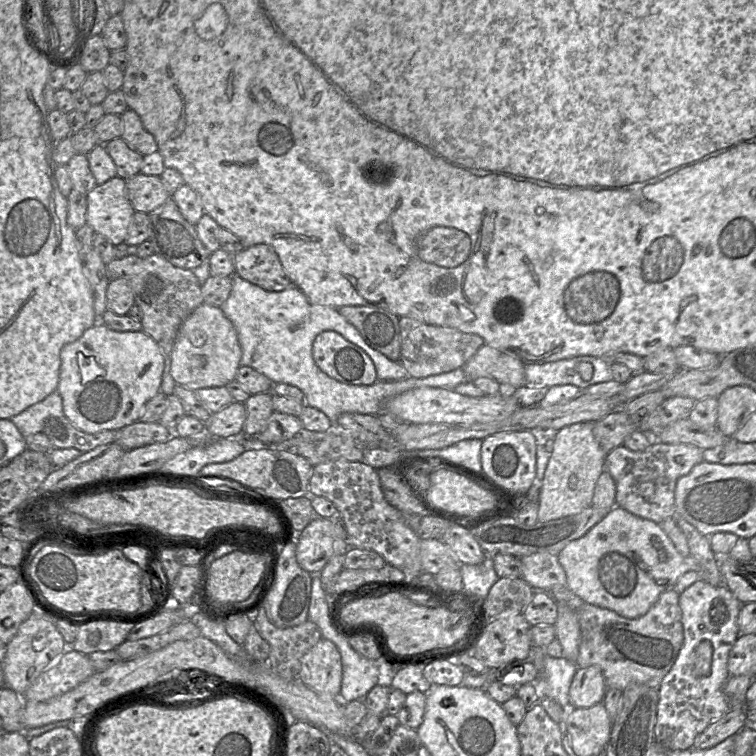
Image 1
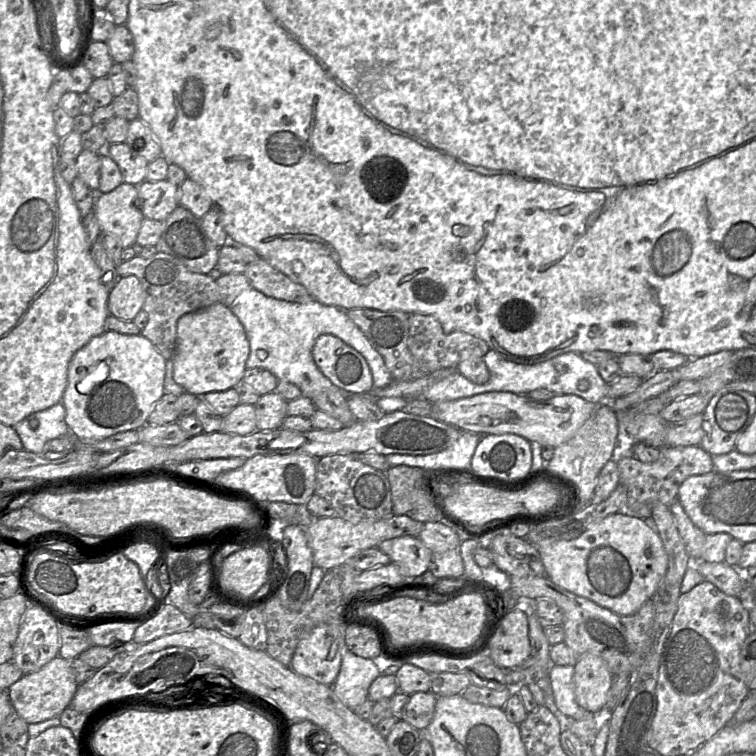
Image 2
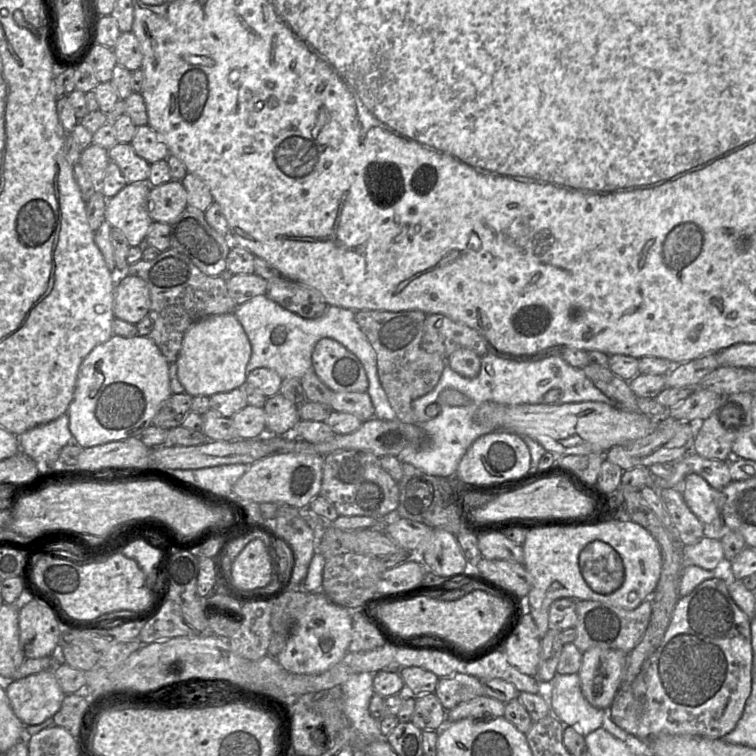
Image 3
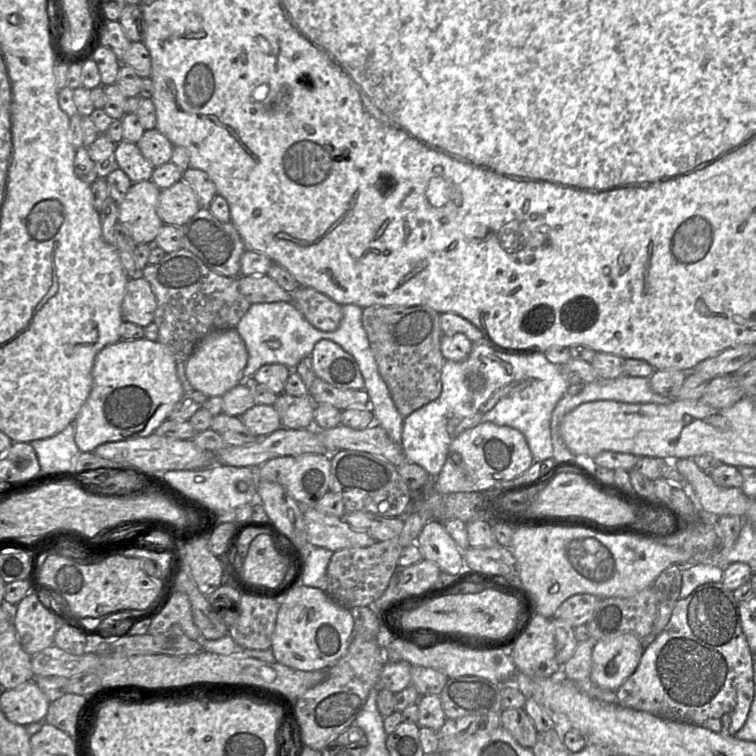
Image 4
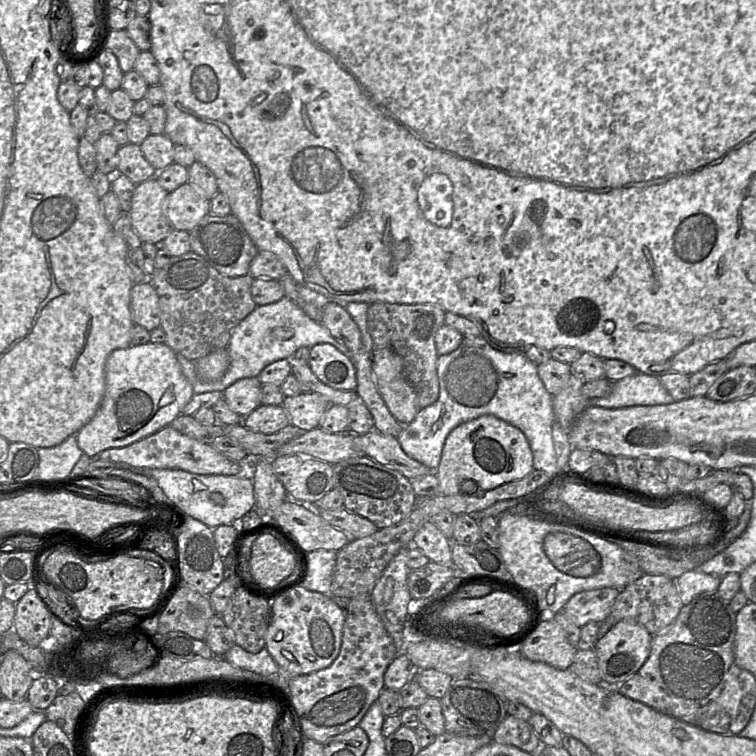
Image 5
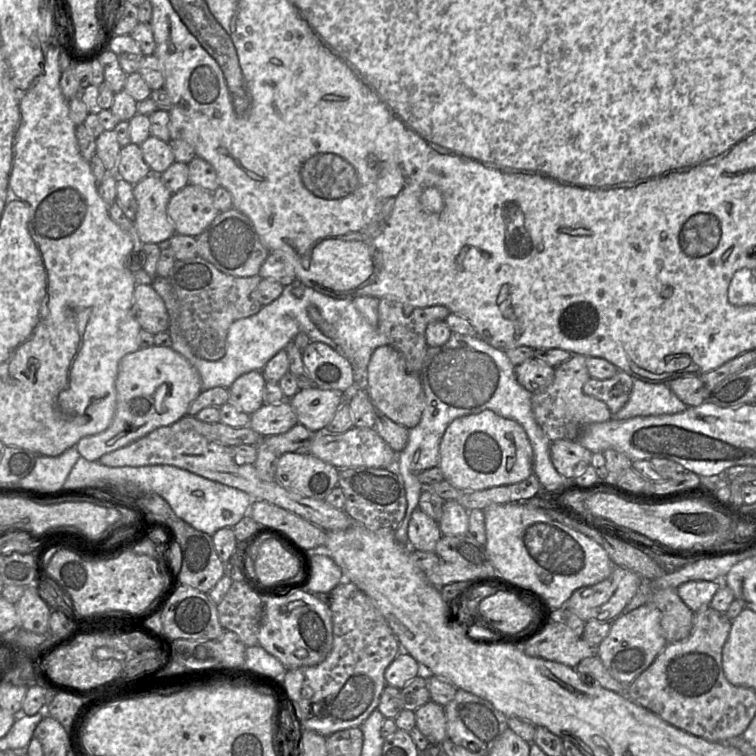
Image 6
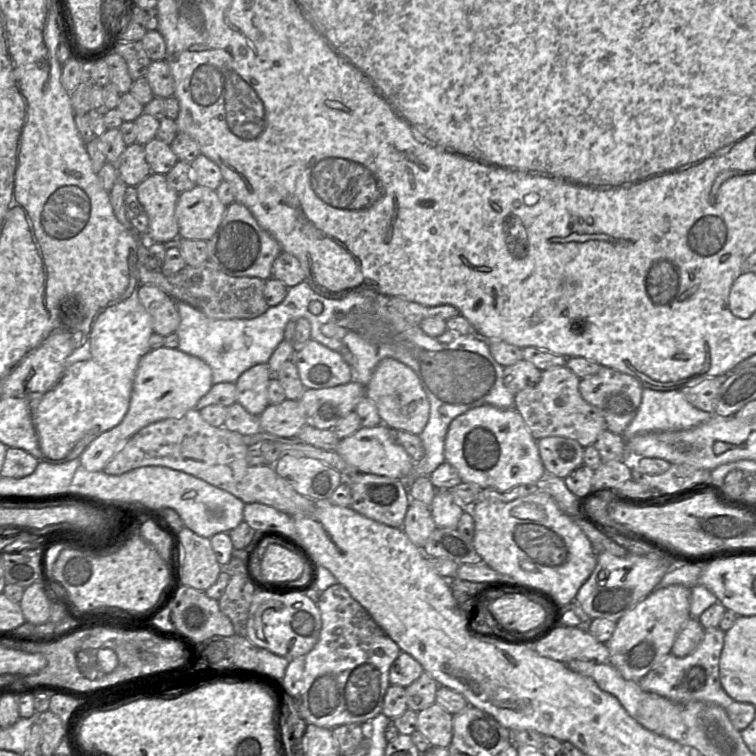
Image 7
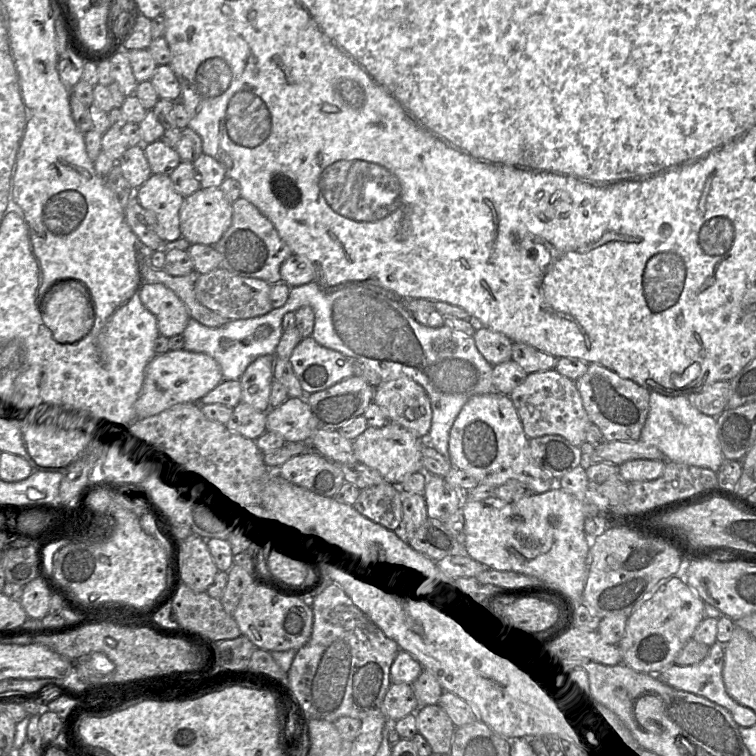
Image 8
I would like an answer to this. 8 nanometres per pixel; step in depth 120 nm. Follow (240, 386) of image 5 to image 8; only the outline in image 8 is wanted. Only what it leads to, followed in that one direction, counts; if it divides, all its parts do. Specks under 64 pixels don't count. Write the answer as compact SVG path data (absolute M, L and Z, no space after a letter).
M275 354L259 356L246 368L239 379L241 401L265 413L270 409L276 359Z

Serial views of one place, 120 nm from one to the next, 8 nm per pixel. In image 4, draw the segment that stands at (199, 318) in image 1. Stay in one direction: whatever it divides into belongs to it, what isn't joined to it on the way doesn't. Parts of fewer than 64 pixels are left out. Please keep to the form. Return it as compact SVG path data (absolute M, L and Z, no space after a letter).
M236 328L214 330L205 335L185 361L185 372L194 390L208 397L223 396L227 391L244 382L244 368L248 352Z

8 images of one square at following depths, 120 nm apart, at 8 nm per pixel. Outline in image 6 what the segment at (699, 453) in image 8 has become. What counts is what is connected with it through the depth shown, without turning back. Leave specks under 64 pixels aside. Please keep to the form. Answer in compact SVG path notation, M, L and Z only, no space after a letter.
M633 379L629 400L612 418L626 420L636 416L659 416L685 411L684 404L668 387L668 384L646 383Z

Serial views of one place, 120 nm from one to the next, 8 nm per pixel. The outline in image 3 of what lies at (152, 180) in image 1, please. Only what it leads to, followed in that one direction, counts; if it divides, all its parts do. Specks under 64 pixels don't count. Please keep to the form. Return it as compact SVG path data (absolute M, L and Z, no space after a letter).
M180 181L150 187L146 210L154 222L172 224L187 206L187 192Z

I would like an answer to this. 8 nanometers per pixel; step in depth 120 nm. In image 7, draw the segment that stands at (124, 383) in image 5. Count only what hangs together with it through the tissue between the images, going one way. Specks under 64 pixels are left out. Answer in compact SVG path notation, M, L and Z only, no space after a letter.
M163 346L150 350L138 363L126 415L118 425L103 432L84 449L79 456L81 466L90 472L103 471L120 447L140 429L163 419L182 416L195 408L212 385L212 369L202 359L177 348Z

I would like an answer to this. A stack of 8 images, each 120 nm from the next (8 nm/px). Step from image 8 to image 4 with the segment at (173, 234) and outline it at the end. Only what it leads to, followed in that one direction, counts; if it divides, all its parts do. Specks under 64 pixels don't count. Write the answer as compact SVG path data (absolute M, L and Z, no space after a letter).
M151 180L140 181L131 185L124 200L118 204L118 222L127 227L137 245L154 241L164 225L156 211L160 192Z

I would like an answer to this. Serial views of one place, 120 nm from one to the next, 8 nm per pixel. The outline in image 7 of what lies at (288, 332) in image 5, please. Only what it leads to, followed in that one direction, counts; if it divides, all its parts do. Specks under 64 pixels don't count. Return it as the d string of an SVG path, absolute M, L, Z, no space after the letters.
M303 281L288 288L281 303L269 307L254 319L211 319L185 302L176 302L180 316L175 331L179 337L177 349L205 361L212 369L213 384L235 383L243 372L254 365L268 363L278 344L284 340L284 329L288 322L295 322L302 317L308 319L308 315L312 315L309 304L319 300L316 295L312 295L313 292L309 283Z

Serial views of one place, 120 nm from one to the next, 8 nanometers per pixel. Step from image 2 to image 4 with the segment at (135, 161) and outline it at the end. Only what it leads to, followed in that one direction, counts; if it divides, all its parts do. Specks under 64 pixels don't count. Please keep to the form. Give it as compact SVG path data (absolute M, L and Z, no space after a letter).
M117 143L115 158L117 167L125 172L132 183L151 179L155 167L142 155L137 143Z

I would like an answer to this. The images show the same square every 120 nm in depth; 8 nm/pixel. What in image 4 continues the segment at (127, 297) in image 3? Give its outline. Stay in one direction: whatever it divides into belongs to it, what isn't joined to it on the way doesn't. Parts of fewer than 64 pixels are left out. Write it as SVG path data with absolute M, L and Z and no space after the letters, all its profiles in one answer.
M140 274L129 278L121 306L123 321L144 328L154 321L156 308L156 297L149 282Z

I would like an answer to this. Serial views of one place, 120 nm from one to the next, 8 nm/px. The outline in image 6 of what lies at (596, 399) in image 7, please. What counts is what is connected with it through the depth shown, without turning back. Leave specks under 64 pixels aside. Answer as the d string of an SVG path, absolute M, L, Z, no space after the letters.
M622 370L611 378L598 380L590 378L583 385L585 395L603 401L612 417L627 403L633 388L633 378Z

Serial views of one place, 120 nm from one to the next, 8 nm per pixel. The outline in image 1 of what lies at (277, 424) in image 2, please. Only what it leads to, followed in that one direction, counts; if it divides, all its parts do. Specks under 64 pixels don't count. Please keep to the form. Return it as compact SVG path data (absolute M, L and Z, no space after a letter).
M272 392L250 395L244 402L246 419L243 424L244 436L257 436L267 425L269 417L274 412Z

